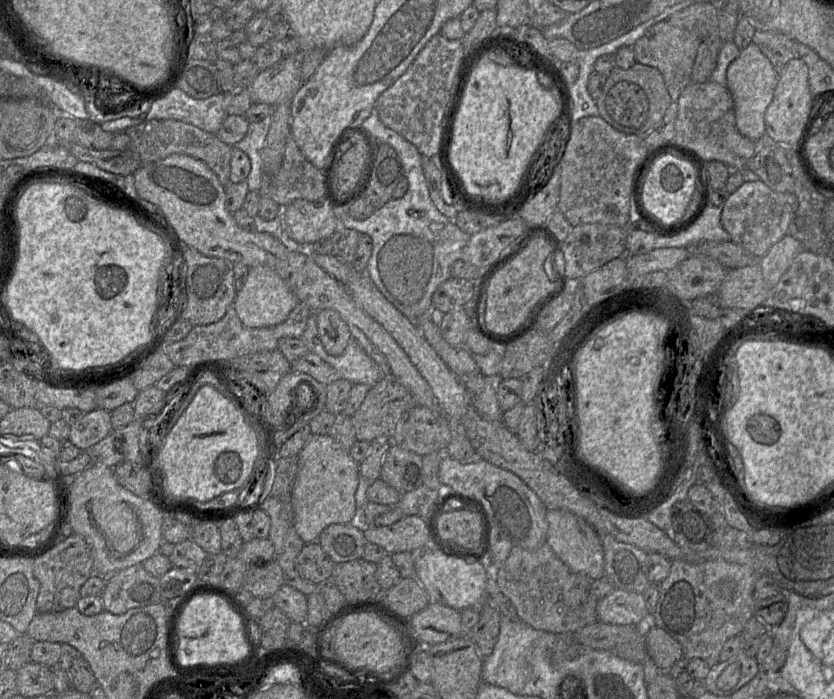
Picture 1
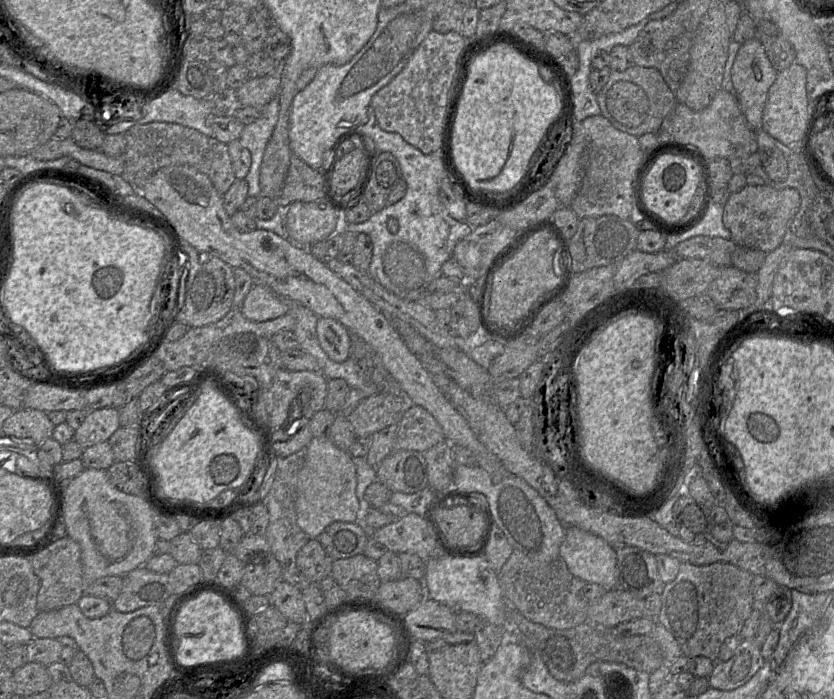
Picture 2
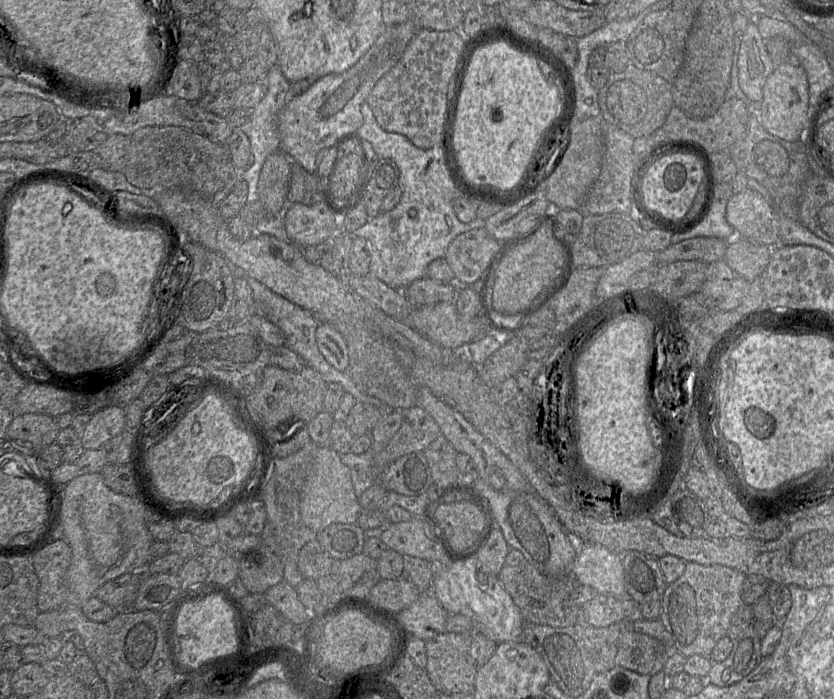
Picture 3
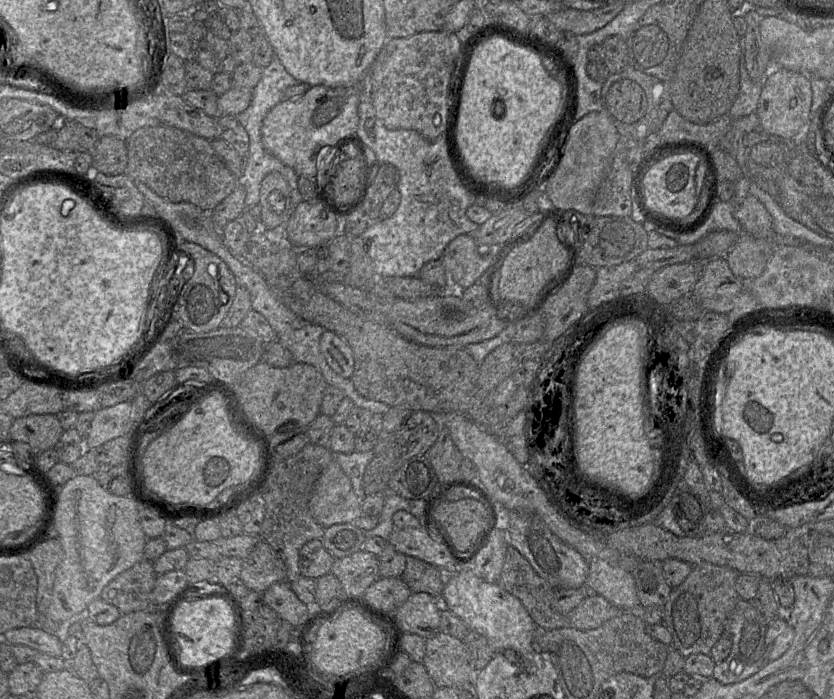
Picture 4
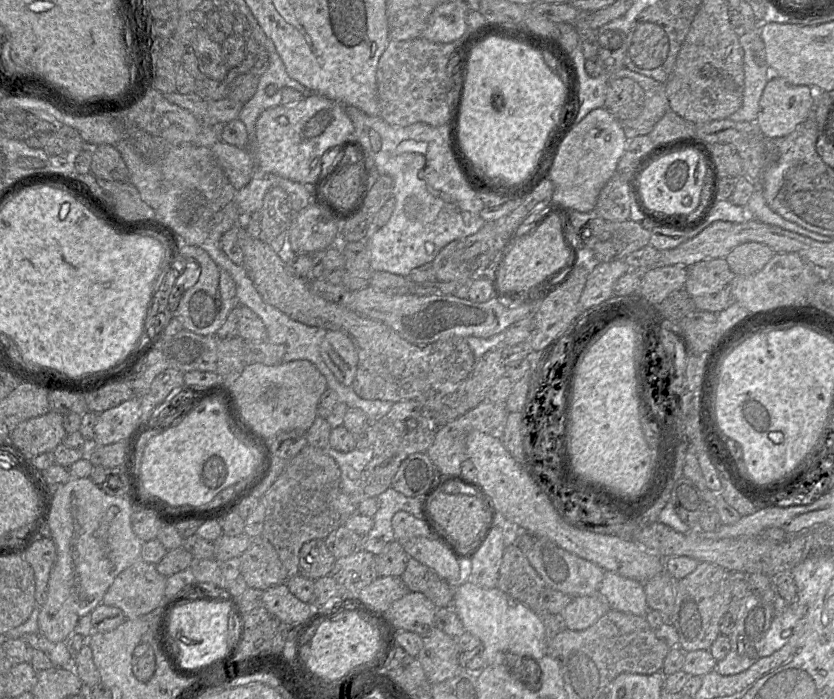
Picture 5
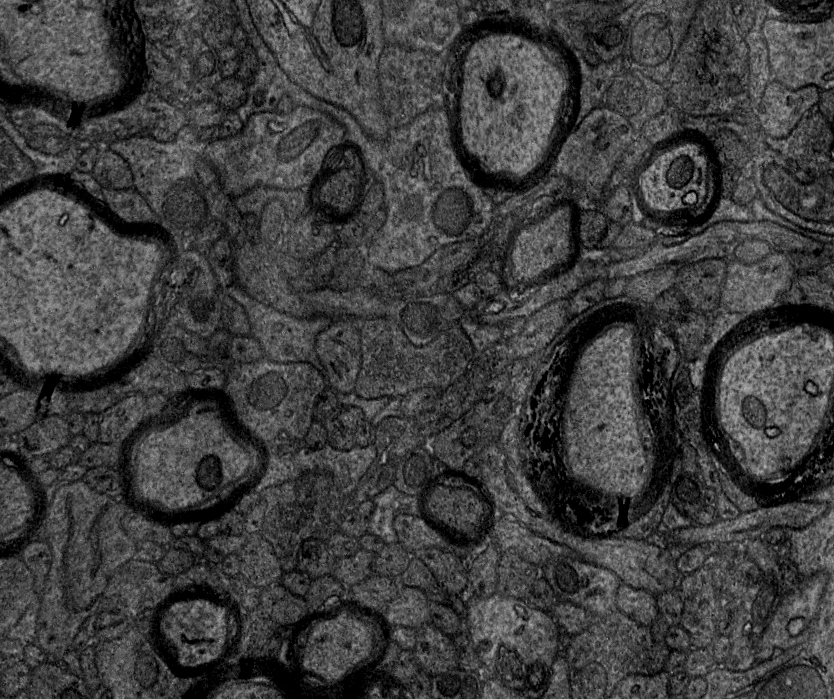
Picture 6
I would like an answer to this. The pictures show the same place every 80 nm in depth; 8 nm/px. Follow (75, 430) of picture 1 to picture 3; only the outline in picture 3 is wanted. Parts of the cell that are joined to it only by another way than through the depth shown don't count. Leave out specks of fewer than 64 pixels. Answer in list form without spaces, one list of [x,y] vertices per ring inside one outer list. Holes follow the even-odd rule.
[[[110,404],[91,415],[80,435],[84,449],[99,449],[106,441],[126,429],[125,406]]]

